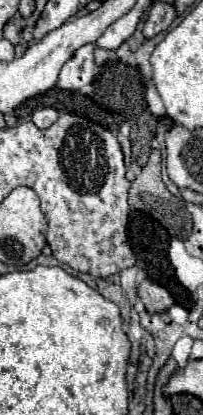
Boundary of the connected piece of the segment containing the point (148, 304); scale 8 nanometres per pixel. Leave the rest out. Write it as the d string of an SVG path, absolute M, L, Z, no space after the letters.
M149 279L139 285L137 295L149 313L163 313L173 305L173 297L169 295L169 291Z

